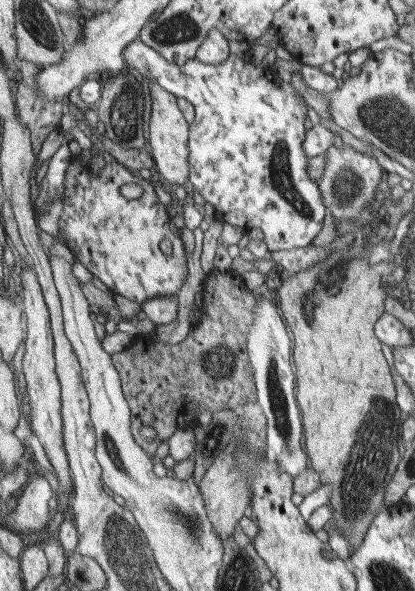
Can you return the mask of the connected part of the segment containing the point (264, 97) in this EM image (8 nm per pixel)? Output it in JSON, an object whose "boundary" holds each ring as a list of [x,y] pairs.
{"boundary":[[[139,38],[135,39],[131,44],[127,45],[127,49],[123,51],[123,58],[125,58],[126,67],[139,72],[145,78],[153,82],[157,82],[164,90],[173,94],[177,98],[183,98],[193,105],[195,116],[194,120],[189,125],[189,142],[188,144],[188,159],[189,159],[189,176],[187,182],[189,188],[195,188],[199,194],[209,204],[213,205],[216,209],[216,218],[224,222],[228,220],[229,224],[239,226],[245,230],[249,228],[261,228],[264,234],[264,242],[267,244],[269,251],[278,250],[291,250],[294,248],[305,248],[311,245],[313,238],[321,232],[323,228],[323,220],[325,220],[325,212],[327,208],[323,204],[323,196],[319,192],[319,182],[311,180],[308,175],[308,162],[309,158],[303,150],[303,141],[305,141],[305,119],[307,118],[307,104],[303,96],[293,87],[293,84],[285,84],[278,76],[275,68],[263,68],[262,64],[253,64],[243,58],[243,56],[235,56],[230,53],[229,58],[223,64],[211,66],[211,64],[203,64],[196,58],[190,59],[186,66],[177,66],[177,64],[169,64],[163,56],[147,47]]]}

